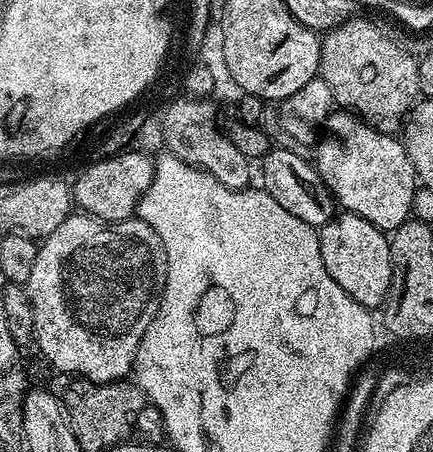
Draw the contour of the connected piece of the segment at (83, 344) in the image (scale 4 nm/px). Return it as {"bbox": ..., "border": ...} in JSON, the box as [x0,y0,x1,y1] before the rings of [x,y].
{"bbox":[25,213,167,383],"border":[[[72,213],[53,233],[39,243],[33,273],[25,288],[32,301],[34,342],[44,360],[56,372],[88,379],[94,383],[123,381],[132,374],[135,354],[161,305],[167,284],[165,245],[151,226],[138,217],[120,223],[105,223],[86,213]]]}

